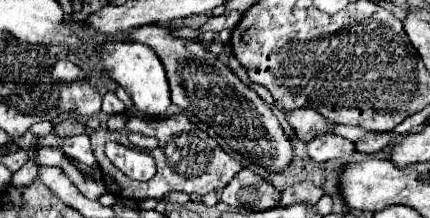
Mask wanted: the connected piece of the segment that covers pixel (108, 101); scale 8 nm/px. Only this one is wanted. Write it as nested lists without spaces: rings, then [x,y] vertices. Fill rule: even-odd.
[[[109,91],[103,97],[103,109],[101,111],[105,115],[115,115],[115,113],[123,113],[125,111],[125,105],[123,105],[123,101],[113,91]]]

